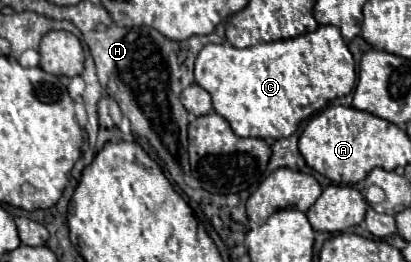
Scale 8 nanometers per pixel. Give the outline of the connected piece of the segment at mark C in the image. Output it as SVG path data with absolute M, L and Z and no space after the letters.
M319 25L313 33L273 43L259 43L247 49L237 49L229 43L207 43L195 59L195 81L211 95L213 107L223 115L239 137L281 139L293 135L303 119L319 113L329 101L351 93L355 85L355 61L349 53L339 27Z

